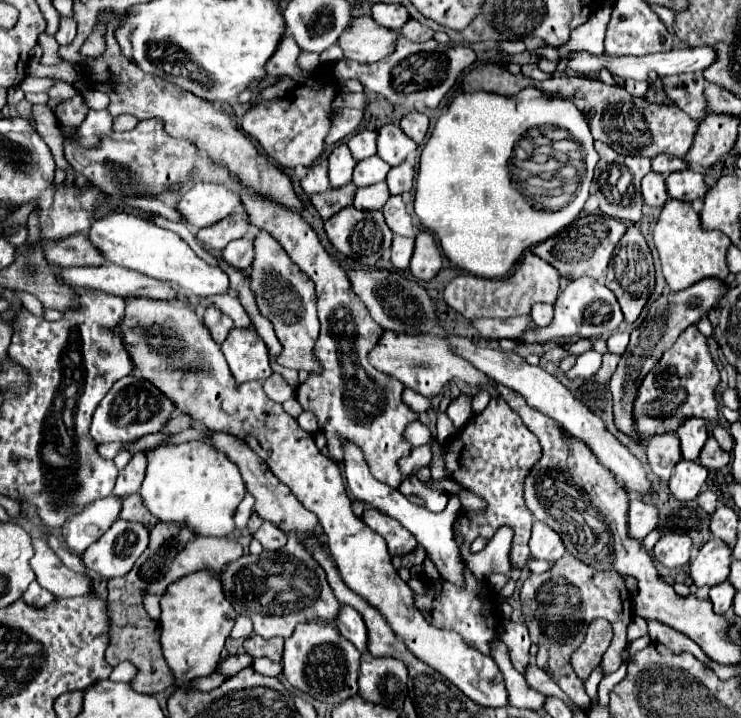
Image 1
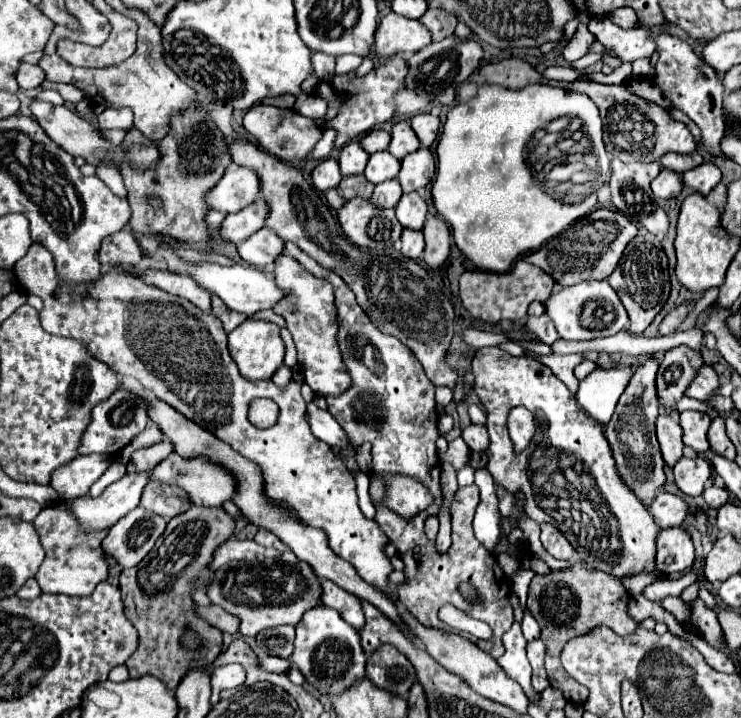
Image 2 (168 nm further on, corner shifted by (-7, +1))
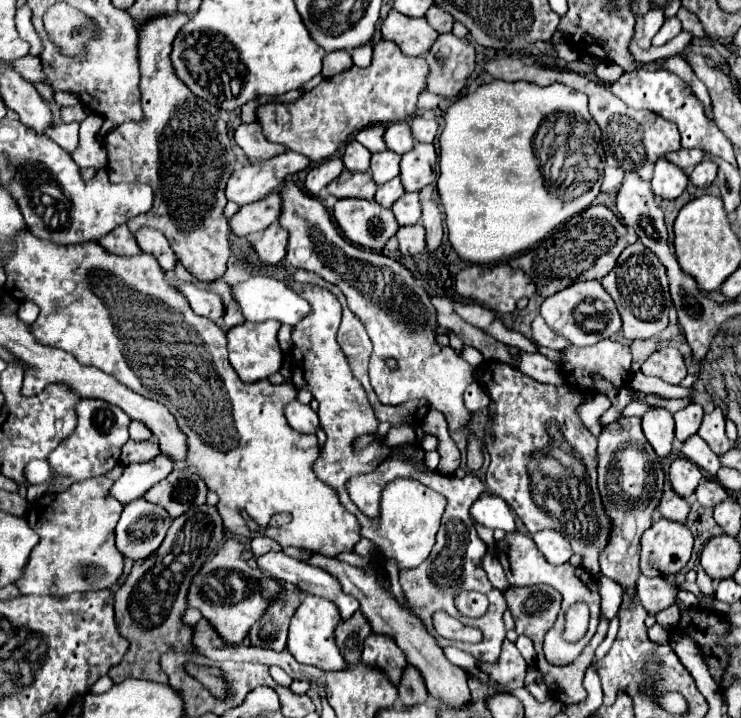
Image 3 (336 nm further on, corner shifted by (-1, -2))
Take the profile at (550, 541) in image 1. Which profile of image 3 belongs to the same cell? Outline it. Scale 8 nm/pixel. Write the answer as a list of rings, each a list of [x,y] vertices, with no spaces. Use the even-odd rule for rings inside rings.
[[[540,530],[532,536],[538,550],[544,554],[544,558],[550,564],[564,564],[572,556],[572,548],[564,536],[560,536],[556,530]]]

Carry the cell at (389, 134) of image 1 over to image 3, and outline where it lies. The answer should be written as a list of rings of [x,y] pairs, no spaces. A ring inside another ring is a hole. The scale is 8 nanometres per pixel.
[[[394,122],[386,128],[384,140],[388,150],[396,154],[406,154],[408,150],[414,148],[414,138],[410,134],[410,124],[408,122]]]

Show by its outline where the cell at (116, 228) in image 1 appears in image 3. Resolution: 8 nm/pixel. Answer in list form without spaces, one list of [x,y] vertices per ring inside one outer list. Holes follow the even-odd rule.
[[[250,276],[248,280],[244,282],[238,282],[238,284],[232,284],[232,296],[234,300],[238,302],[242,314],[246,320],[250,322],[264,322],[268,318],[274,318],[278,322],[284,322],[288,326],[294,326],[296,322],[300,322],[308,312],[310,312],[310,306],[304,298],[300,298],[290,286],[286,286],[284,282],[280,280],[274,280],[270,276]]]

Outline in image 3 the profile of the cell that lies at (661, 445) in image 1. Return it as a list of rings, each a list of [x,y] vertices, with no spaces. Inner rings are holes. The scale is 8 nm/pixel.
[[[652,408],[642,416],[642,430],[652,444],[654,452],[660,458],[670,458],[676,436],[674,436],[674,418],[664,408]]]

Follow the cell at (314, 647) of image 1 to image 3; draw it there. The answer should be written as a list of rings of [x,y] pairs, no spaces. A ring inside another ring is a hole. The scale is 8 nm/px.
[[[304,596],[302,604],[296,608],[296,614],[290,624],[290,634],[288,634],[288,652],[300,662],[300,664],[310,664],[316,666],[324,672],[340,672],[348,668],[348,662],[336,648],[336,638],[334,630],[340,624],[340,612],[338,608],[324,598],[318,596]]]

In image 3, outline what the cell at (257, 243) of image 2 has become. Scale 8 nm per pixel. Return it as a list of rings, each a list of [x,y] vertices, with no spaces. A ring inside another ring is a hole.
[[[276,222],[264,230],[264,234],[252,242],[254,252],[258,254],[260,262],[266,266],[278,264],[286,256],[286,230],[282,230]]]

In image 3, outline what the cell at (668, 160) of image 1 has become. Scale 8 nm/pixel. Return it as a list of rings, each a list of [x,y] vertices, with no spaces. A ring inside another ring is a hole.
[[[678,150],[678,152],[670,152],[666,156],[668,162],[676,164],[678,168],[684,168],[684,172],[690,172],[696,164],[700,164],[704,160],[704,152],[702,150]]]

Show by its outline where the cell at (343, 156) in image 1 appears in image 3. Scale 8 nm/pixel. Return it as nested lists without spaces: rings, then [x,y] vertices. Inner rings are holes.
[[[356,140],[348,142],[342,154],[342,162],[346,166],[346,170],[350,172],[366,172],[370,166],[370,152],[366,148],[362,148]]]

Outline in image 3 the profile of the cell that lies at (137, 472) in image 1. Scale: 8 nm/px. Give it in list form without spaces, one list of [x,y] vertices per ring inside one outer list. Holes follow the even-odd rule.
[[[128,440],[122,448],[122,456],[120,462],[124,466],[128,464],[136,464],[136,462],[148,462],[152,458],[156,458],[160,454],[158,444],[154,440],[146,440],[146,442],[132,442]]]

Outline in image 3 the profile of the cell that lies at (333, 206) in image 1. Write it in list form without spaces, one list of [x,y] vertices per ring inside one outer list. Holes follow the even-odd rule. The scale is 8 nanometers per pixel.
[[[344,170],[340,178],[336,178],[332,184],[328,184],[328,192],[342,200],[342,198],[364,198],[372,200],[376,194],[376,184],[372,182],[368,172],[348,172]]]

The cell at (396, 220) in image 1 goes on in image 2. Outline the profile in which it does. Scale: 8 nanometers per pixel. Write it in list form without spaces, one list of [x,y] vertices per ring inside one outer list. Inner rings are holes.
[[[414,191],[414,193],[404,193],[400,203],[396,205],[396,217],[406,229],[422,229],[426,221],[428,205],[426,201]]]

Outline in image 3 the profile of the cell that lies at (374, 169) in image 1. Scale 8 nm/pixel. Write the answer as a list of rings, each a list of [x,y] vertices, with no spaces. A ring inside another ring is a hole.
[[[384,150],[384,152],[378,152],[378,154],[372,154],[372,162],[370,162],[370,176],[376,184],[384,184],[392,178],[398,176],[400,168],[400,156],[390,152],[390,150]]]

